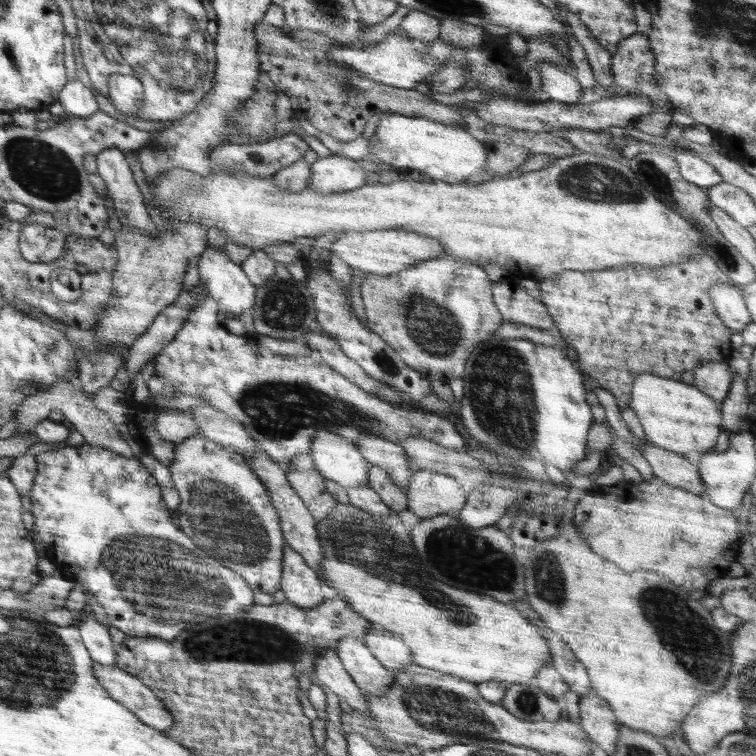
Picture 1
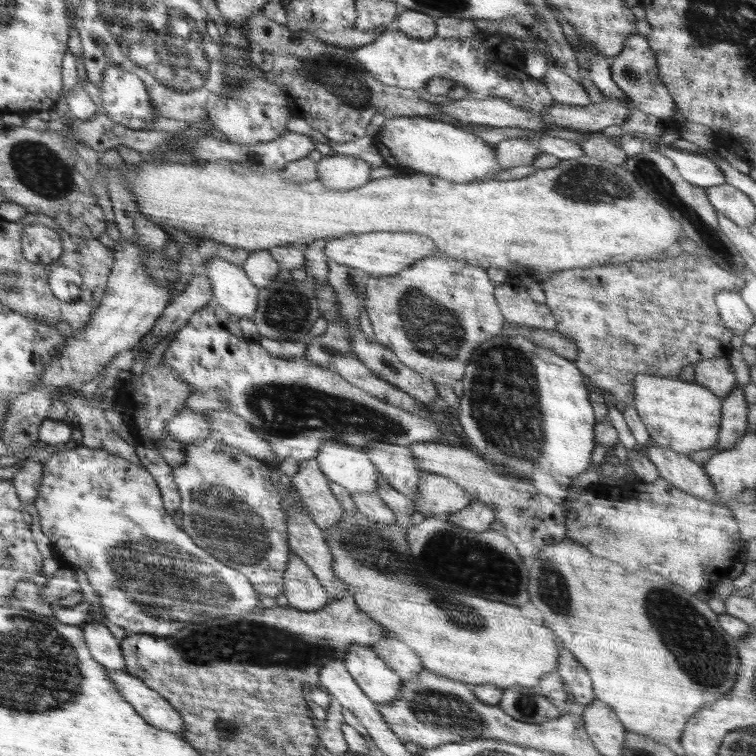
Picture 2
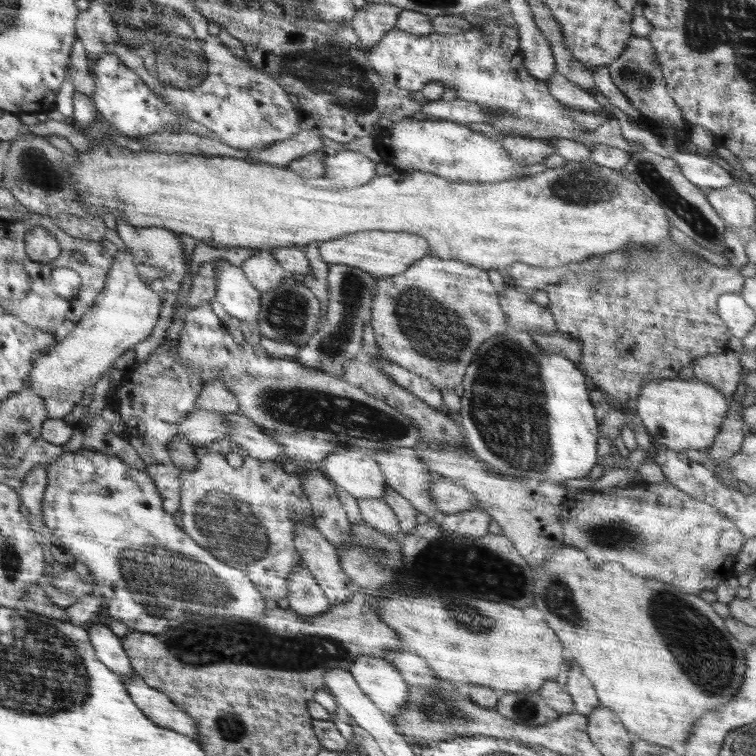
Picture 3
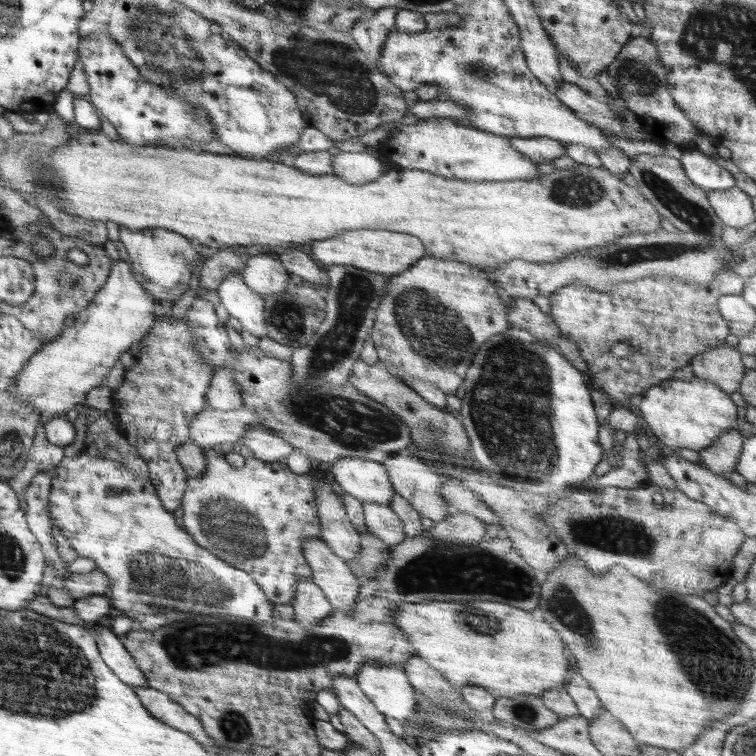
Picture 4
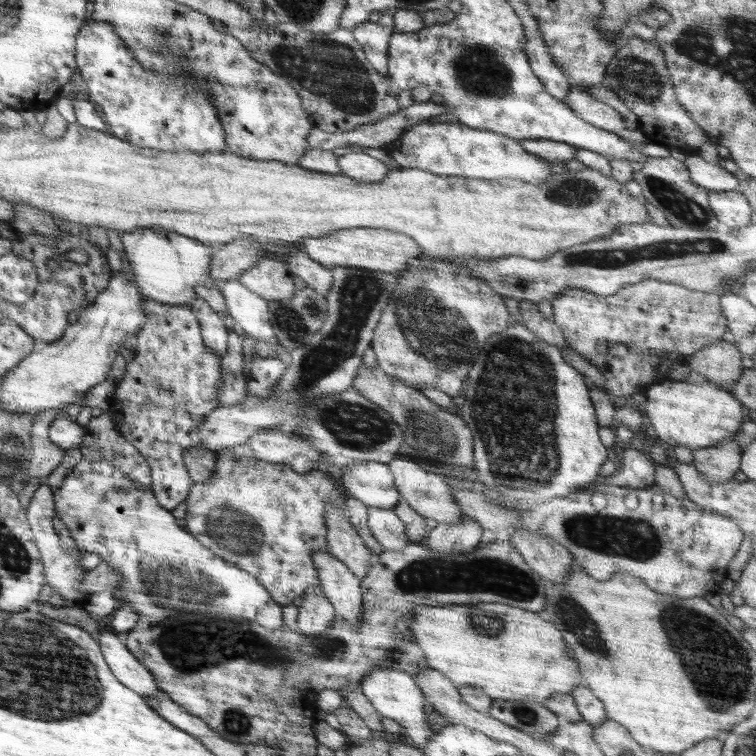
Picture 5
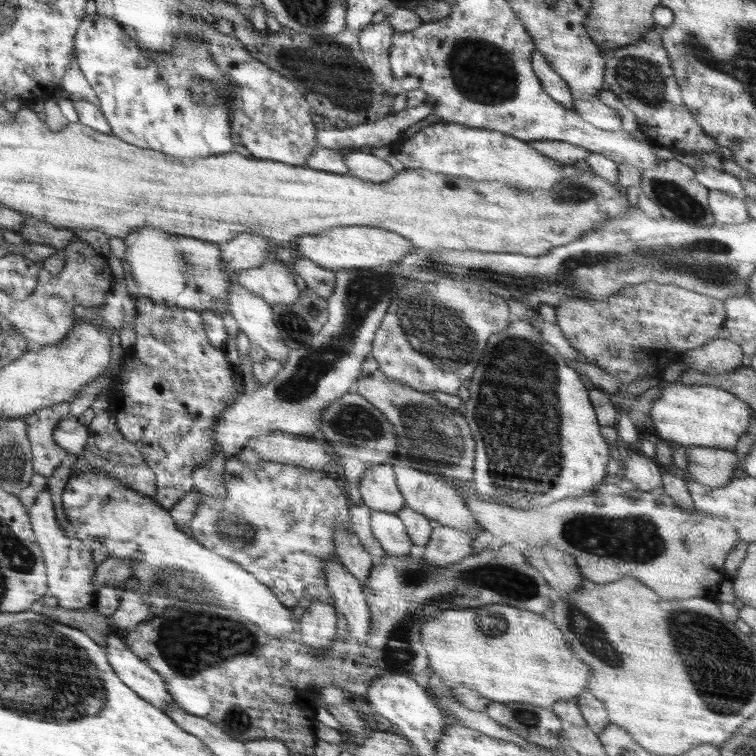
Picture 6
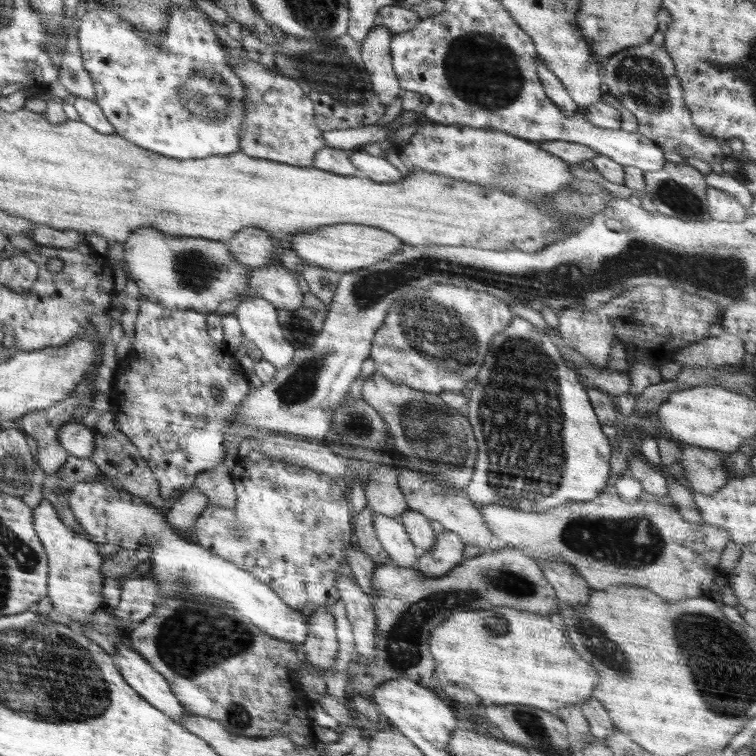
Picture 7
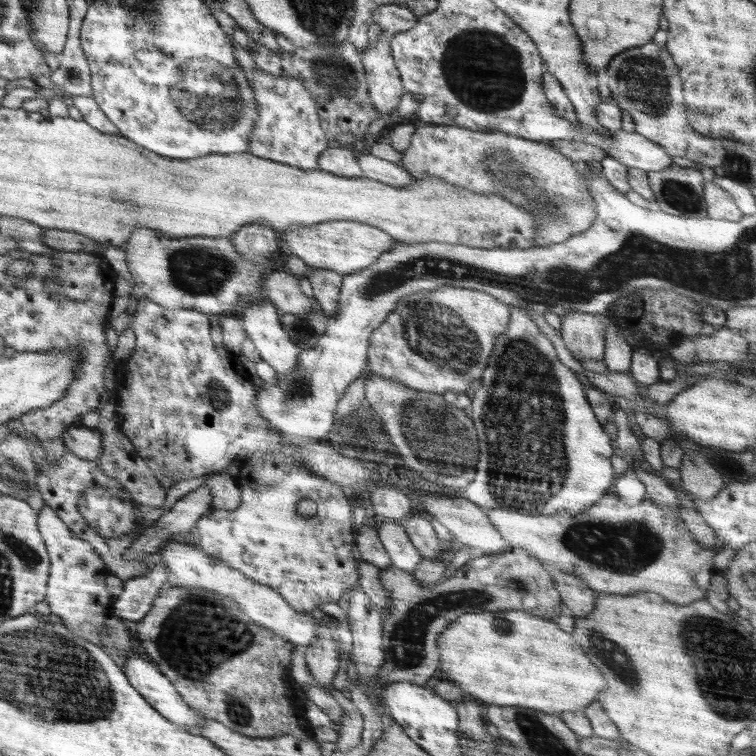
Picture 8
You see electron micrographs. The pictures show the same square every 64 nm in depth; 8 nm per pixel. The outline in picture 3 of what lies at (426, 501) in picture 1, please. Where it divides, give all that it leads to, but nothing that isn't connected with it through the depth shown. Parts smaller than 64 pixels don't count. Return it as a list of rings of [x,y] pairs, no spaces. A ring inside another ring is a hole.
[[[442,476],[431,485],[430,495],[441,516],[480,508],[477,499],[468,490]]]

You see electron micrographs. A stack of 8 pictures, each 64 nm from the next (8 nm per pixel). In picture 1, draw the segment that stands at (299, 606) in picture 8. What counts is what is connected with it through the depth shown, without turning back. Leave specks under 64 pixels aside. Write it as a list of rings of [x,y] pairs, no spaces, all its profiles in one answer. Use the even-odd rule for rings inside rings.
[[[200,435],[190,436],[180,443],[176,443],[176,448],[174,448],[174,462],[168,467],[170,470],[171,478],[174,484],[174,489],[179,492],[181,499],[180,505],[177,509],[182,513],[180,514],[180,524],[181,530],[193,541],[193,544],[197,548],[202,548],[203,552],[210,555],[213,559],[216,559],[222,566],[232,569],[237,572],[238,575],[246,579],[246,583],[254,592],[266,592],[266,594],[274,594],[277,590],[281,589],[280,582],[282,578],[282,560],[284,556],[284,550],[287,546],[285,539],[283,538],[283,533],[280,528],[280,518],[276,508],[271,502],[270,494],[267,487],[259,480],[259,477],[253,468],[251,468],[250,463],[246,463],[244,455],[237,449],[232,447],[225,447],[224,445],[215,443],[210,439]]]

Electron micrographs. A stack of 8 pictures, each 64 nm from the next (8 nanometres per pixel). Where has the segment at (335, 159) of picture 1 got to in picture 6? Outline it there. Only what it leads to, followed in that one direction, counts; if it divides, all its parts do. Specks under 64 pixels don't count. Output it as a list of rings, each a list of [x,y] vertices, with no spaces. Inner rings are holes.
[[[362,150],[345,151],[344,161],[348,167],[348,174],[373,183],[392,180],[397,174],[386,160]]]

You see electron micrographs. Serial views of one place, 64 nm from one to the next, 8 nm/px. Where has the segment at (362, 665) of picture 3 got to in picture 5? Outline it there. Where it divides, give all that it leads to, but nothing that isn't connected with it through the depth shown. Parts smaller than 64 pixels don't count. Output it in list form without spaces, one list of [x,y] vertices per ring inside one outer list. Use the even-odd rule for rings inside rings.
[[[376,668],[376,670],[368,672],[359,684],[362,694],[371,702],[380,716],[392,718],[400,724],[402,728],[401,737],[405,741],[414,748],[418,748],[419,751],[426,748],[426,744],[438,731],[435,722],[428,722],[428,717],[426,717],[427,712],[434,708],[425,702],[422,689],[416,685],[416,681],[410,674],[401,670]]]

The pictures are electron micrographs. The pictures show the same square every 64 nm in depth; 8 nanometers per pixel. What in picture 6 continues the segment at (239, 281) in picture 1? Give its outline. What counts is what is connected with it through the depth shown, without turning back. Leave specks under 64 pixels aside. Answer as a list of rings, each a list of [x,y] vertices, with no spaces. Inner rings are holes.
[[[238,283],[228,288],[226,300],[230,314],[236,319],[239,330],[246,334],[249,342],[266,352],[264,358],[285,363],[291,350],[280,338],[272,305]]]

